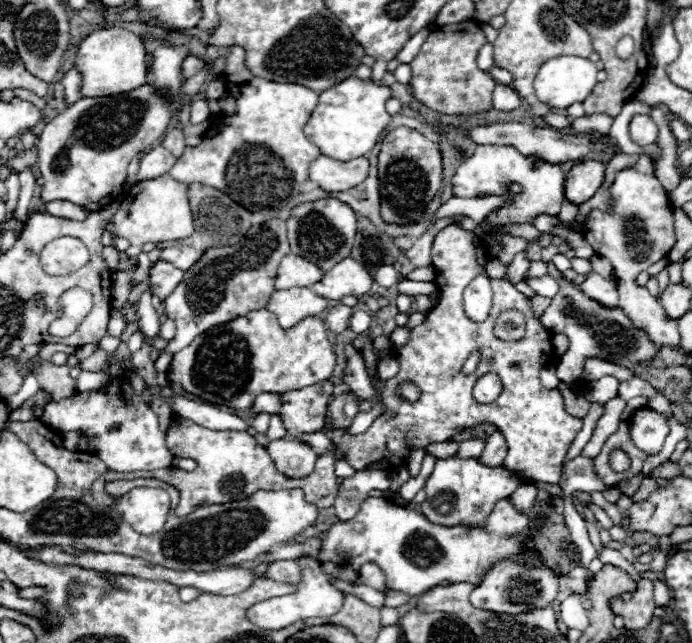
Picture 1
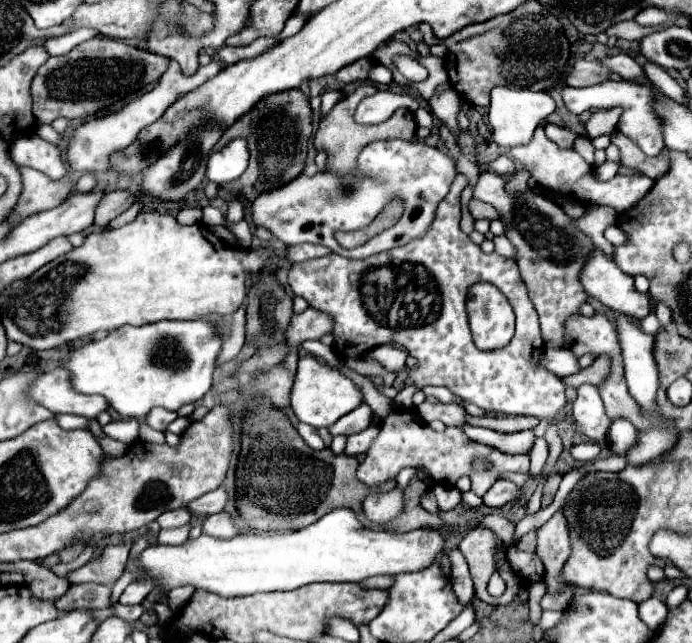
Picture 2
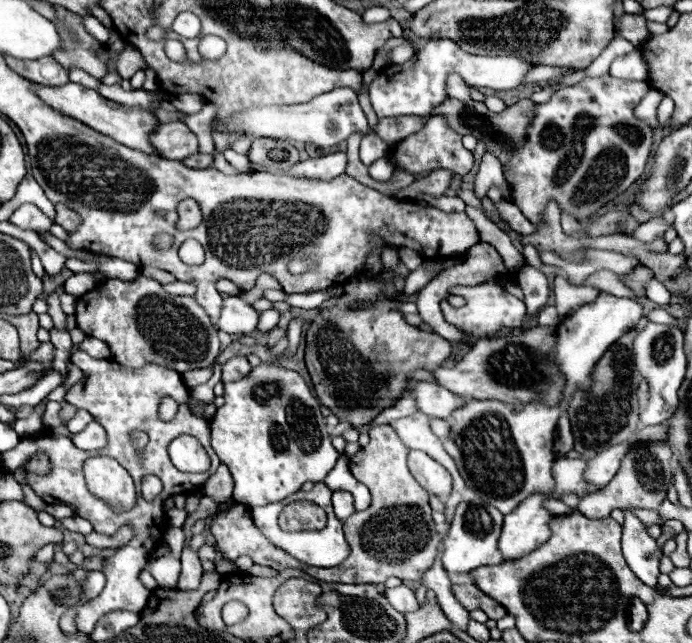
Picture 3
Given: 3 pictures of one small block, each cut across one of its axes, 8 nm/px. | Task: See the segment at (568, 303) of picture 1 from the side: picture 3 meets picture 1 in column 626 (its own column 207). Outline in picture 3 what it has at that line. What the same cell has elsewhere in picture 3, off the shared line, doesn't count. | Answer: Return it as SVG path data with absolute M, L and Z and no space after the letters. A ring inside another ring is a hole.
M138 276L132 282L110 278L106 284L98 284L94 290L78 298L76 320L78 320L78 328L84 330L86 336L104 340L112 350L112 358L126 368L142 368L146 364L158 364L182 374L186 370L212 366L216 356L220 354L218 332L210 324L208 314L196 304L196 300L192 296L168 294L162 288L162 284L144 276Z

